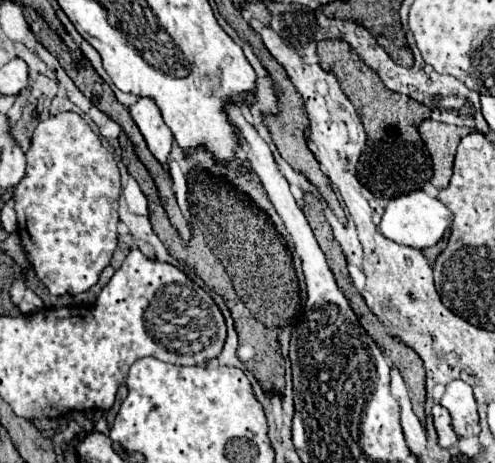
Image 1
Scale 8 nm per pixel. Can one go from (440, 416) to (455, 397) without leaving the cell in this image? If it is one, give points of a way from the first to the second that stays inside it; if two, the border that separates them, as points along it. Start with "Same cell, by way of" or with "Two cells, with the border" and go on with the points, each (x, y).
Two cells, with the border (440, 404), (449, 412), (449, 415), (451, 416), (451, 427), (453, 428), (453, 431), (456, 433), (456, 436), (459, 436), (460, 438)

